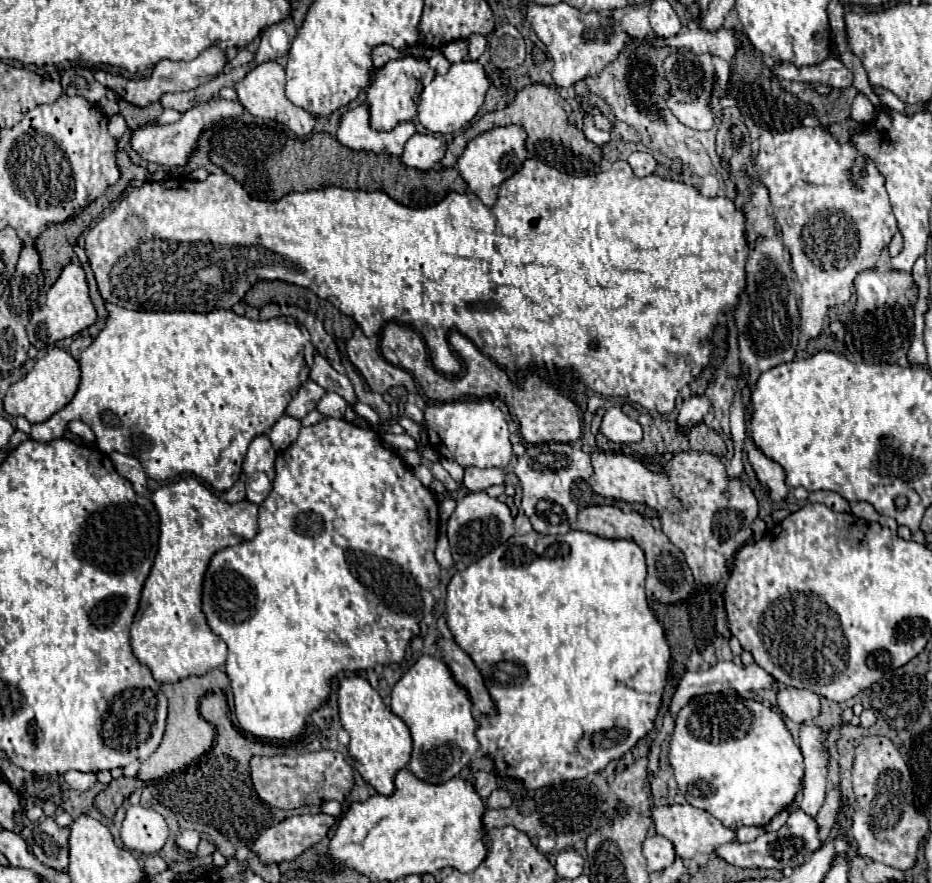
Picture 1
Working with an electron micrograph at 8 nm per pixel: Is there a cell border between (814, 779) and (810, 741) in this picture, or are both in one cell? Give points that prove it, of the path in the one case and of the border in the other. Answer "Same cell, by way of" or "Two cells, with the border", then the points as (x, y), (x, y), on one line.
Same cell, by way of (813, 760)

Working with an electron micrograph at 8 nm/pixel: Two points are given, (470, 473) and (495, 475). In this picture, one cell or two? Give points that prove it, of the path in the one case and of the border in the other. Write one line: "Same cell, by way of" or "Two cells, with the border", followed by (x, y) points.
Same cell, by way of (483, 477)

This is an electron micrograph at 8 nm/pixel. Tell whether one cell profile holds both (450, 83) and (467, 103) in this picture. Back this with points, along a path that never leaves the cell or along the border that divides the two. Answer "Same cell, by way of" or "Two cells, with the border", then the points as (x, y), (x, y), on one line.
Same cell, by way of (457, 95)

